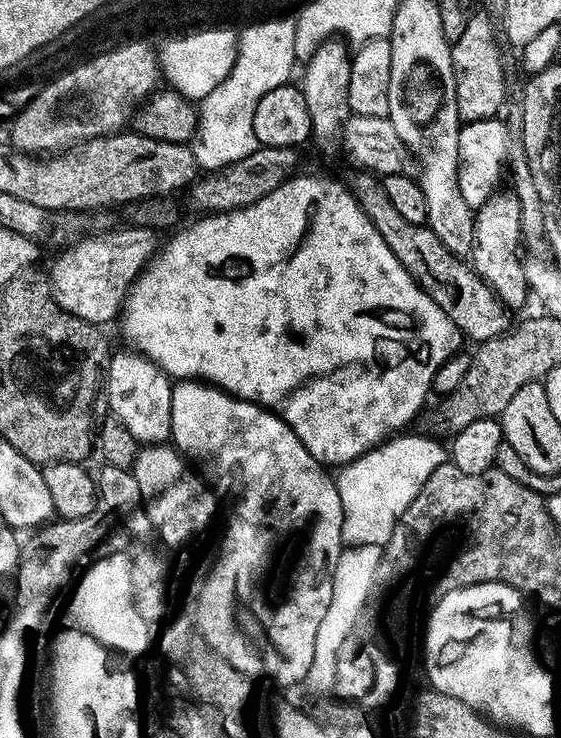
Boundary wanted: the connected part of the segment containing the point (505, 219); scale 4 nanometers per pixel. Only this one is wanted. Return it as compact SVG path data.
M512 190L500 192L497 196L489 195L484 204L475 209L475 224L473 226L473 242L470 253L471 263L480 277L492 288L496 297L509 310L520 308L530 300L530 291L526 274L525 261L520 258L522 252L522 210L519 198Z

